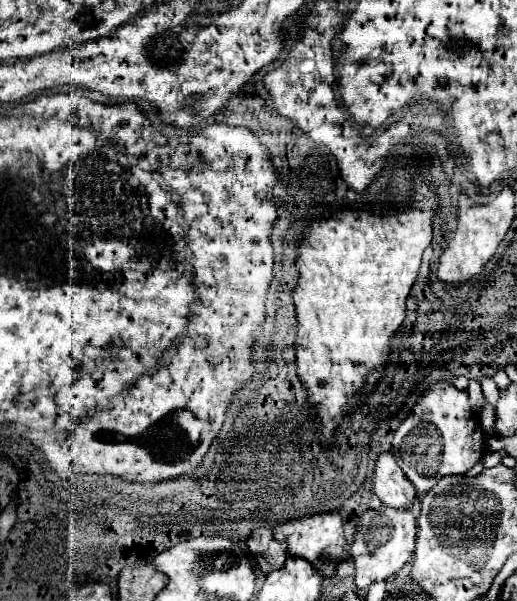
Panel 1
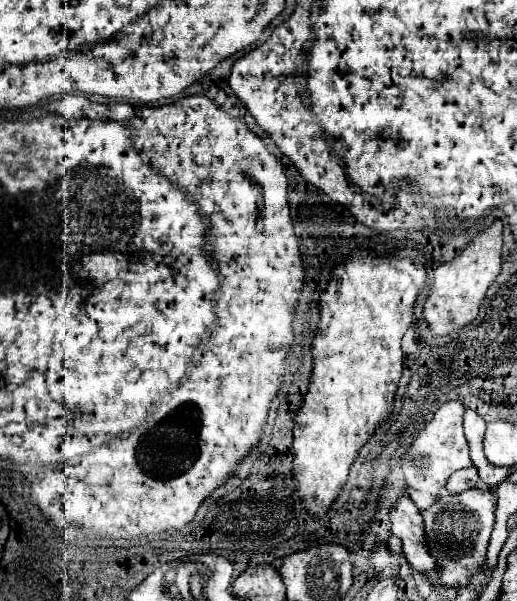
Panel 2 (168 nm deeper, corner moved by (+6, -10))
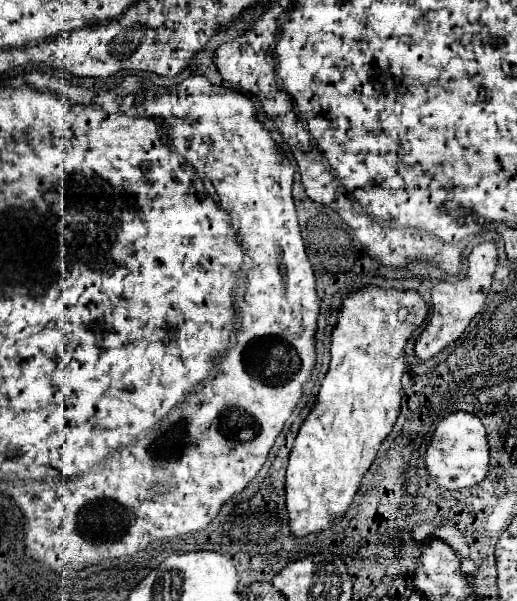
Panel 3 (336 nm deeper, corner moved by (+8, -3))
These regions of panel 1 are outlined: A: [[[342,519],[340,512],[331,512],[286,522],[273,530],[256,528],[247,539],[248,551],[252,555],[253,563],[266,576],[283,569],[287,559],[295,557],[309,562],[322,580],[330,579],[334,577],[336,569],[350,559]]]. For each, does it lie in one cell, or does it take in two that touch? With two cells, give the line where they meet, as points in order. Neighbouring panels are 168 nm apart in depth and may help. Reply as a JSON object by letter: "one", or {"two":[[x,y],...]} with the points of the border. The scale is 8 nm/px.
{"A":{"two":[[273,530],[273,536],[285,544],[289,556]]}}

